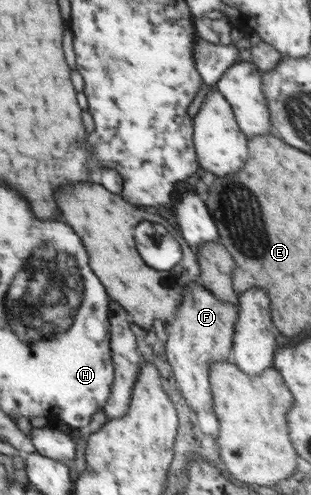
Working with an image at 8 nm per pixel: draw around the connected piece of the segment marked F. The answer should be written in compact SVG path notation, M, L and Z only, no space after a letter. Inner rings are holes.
M199 281L184 286L182 302L184 302L184 308L180 308L180 316L164 324L167 334L167 339L162 344L165 359L170 365L185 403L194 412L197 410L212 412L207 375L209 364L216 361L230 361L237 306L221 301L209 289L205 289Z

